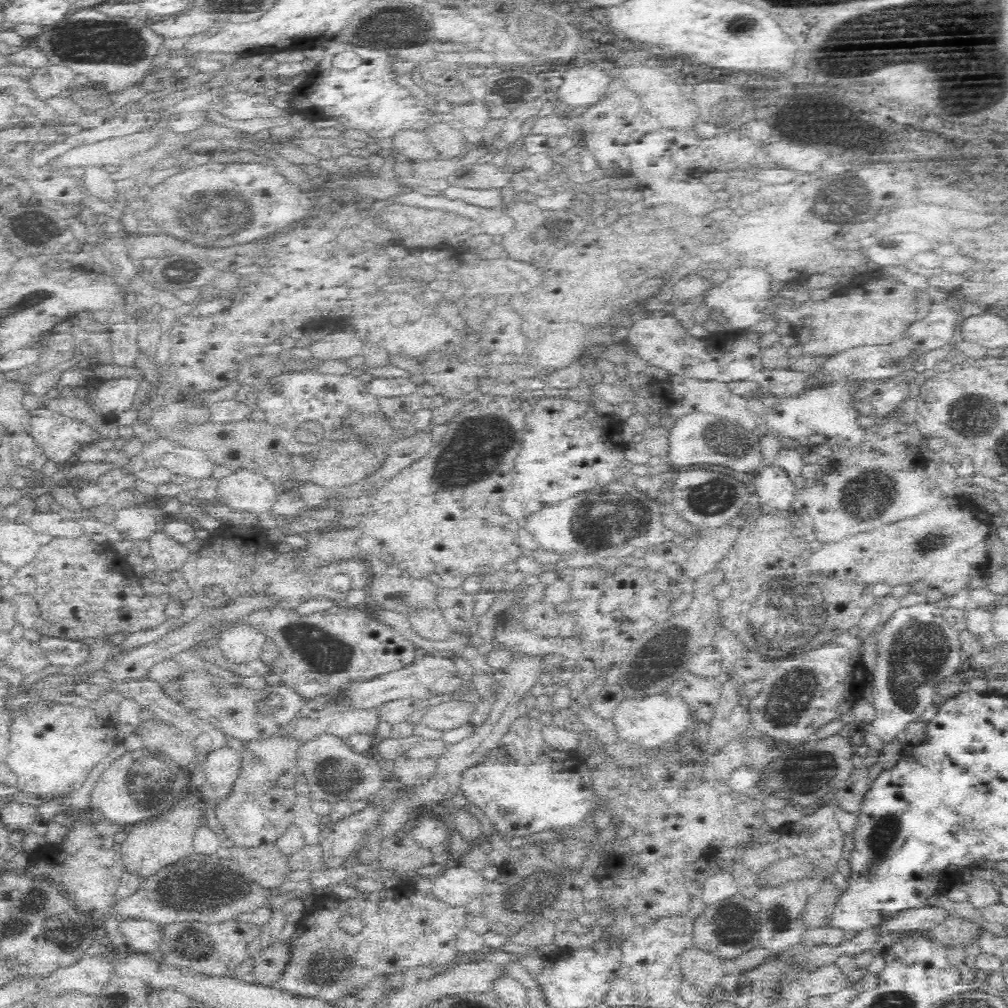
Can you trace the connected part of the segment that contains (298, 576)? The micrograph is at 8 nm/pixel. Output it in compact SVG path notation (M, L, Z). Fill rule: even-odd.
M219 525L218 531L212 532L203 540L200 550L189 554L181 570L178 585L183 585L196 598L203 601L209 610L228 606L232 600L242 596L255 595L257 598L271 600L274 607L288 610L298 608L306 600L326 598L335 604L344 603L345 592L337 592L330 586L330 580L338 574L348 574L350 588L367 589L373 576L364 558L332 557L315 567L304 566L298 550L278 552L277 541L271 540L264 529L258 526ZM219 585L224 596L216 600L204 598L203 590L208 586Z

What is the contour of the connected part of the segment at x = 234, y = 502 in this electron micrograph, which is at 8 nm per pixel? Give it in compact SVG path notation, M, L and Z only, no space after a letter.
M248 470L220 479L218 487L221 496L219 502L224 503L231 511L246 511L254 516L268 513L274 502L281 498L270 480Z

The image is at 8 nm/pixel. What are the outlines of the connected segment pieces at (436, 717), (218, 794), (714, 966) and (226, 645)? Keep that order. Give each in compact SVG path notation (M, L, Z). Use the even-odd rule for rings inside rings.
M442 702L432 706L424 716L422 716L422 724L428 728L438 728L438 730L448 730L448 728L456 728L464 722L470 720L472 714L472 706L464 704L464 702Z
M224 748L209 754L205 764L207 777L201 788L202 799L206 799L214 810L231 796L243 764L241 752L237 750Z
M696 947L682 954L683 978L700 994L712 994L715 985L727 972L722 971L721 960L709 952L696 950Z
M236 626L217 640L218 650L222 658L230 666L246 666L260 659L264 643L268 640L257 630L247 626Z

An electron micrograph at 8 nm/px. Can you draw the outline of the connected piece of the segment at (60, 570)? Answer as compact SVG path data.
M88 536L84 538L68 539L54 538L48 546L40 548L36 560L30 566L16 572L12 578L18 594L30 594L36 600L39 613L35 620L35 629L41 636L72 638L77 641L88 637L92 640L107 638L114 634L132 634L142 632L160 625L166 617L164 611L173 595L151 595L144 591L140 578L133 571L133 567L119 555L110 545L99 544Z

